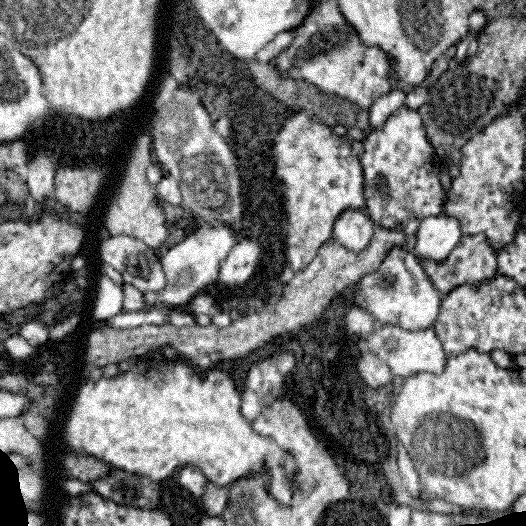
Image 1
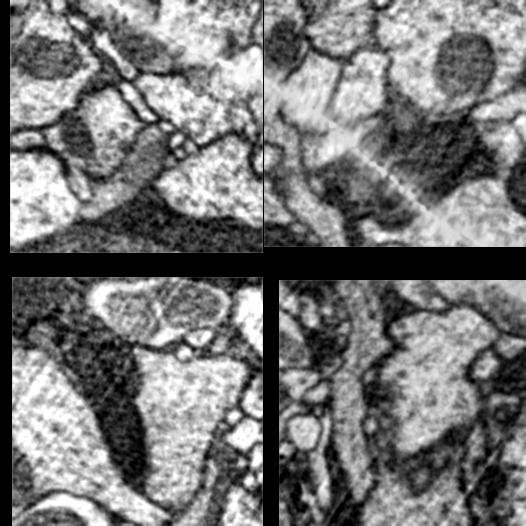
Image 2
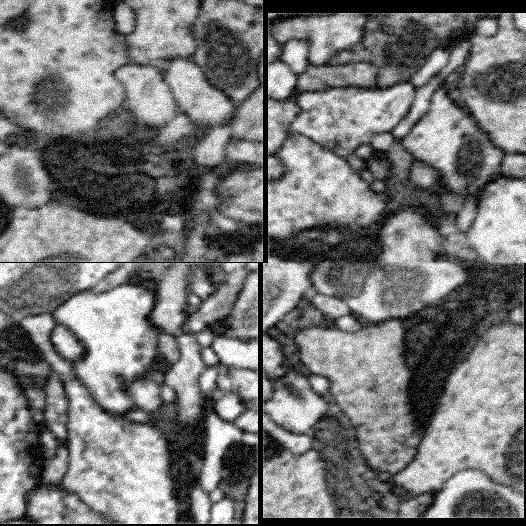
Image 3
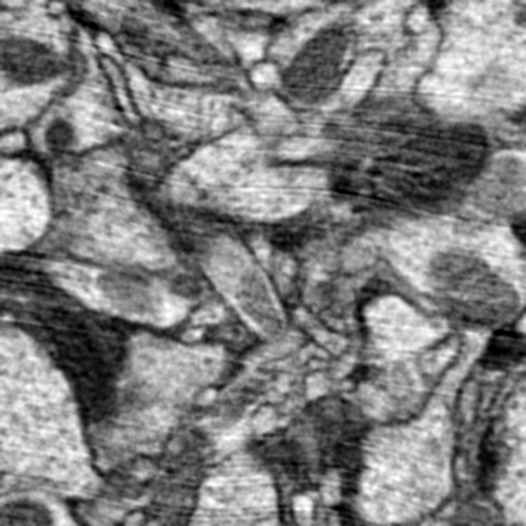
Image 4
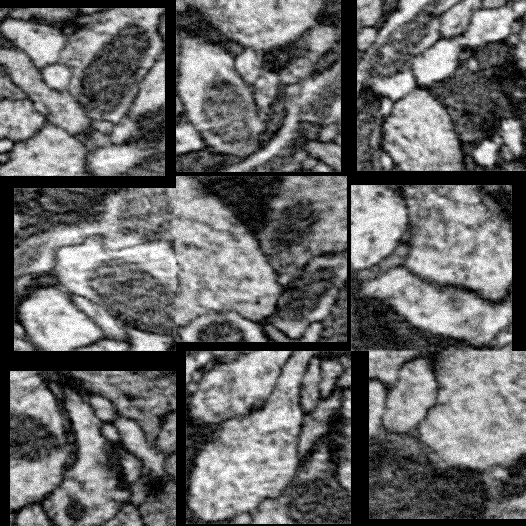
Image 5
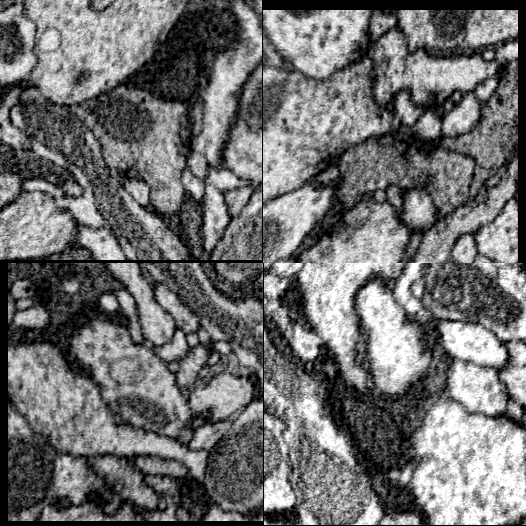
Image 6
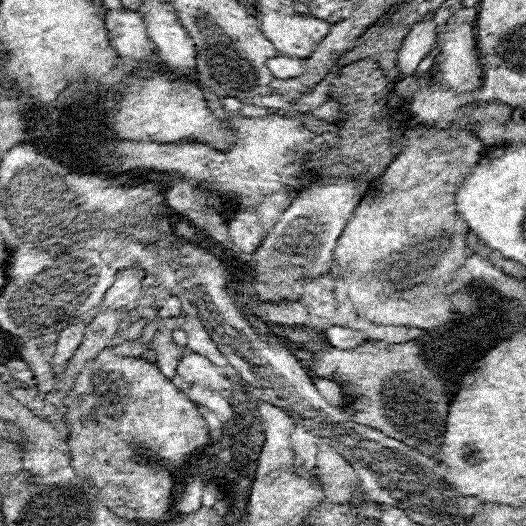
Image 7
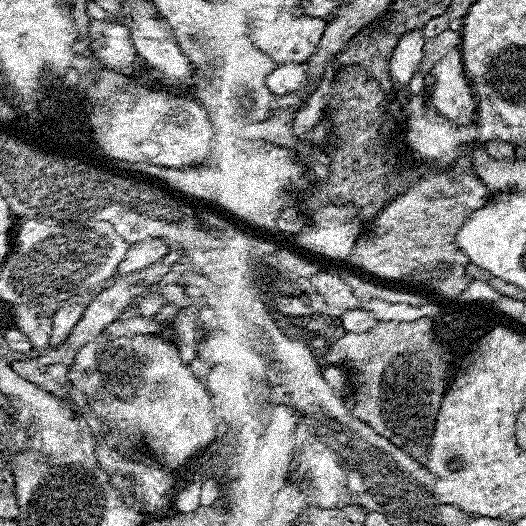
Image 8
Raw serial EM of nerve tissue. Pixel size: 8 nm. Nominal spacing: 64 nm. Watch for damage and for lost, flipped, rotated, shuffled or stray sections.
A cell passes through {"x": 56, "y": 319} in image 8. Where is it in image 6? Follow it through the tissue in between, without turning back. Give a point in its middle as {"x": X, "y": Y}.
{"x": 205, "y": 436}

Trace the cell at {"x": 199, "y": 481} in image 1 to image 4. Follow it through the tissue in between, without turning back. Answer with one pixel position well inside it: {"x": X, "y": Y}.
{"x": 436, "y": 361}

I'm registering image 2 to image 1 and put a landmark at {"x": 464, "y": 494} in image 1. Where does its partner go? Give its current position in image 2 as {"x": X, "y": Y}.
{"x": 517, "y": 58}

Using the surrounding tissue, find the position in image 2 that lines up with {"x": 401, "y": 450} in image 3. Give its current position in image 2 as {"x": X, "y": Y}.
{"x": 148, "y": 478}

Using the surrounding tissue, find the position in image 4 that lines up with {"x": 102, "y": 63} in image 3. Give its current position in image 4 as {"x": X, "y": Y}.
{"x": 440, "y": 59}

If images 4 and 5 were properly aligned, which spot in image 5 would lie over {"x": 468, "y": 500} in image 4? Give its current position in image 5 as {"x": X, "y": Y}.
{"x": 314, "y": 486}

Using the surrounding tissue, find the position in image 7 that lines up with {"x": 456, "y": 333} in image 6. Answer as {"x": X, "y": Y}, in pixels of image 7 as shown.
{"x": 184, "y": 63}

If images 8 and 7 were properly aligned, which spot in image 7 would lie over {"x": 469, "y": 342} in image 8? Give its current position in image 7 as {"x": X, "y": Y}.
{"x": 465, "y": 365}

